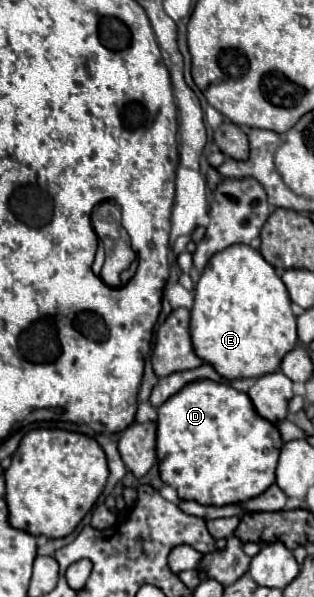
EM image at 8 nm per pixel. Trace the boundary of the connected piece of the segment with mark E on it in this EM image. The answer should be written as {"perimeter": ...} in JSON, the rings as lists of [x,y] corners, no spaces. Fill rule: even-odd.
{"perimeter":[[[235,244],[209,260],[195,288],[191,340],[195,354],[227,380],[277,372],[283,356],[297,346],[295,314],[287,288],[257,250]]]}

